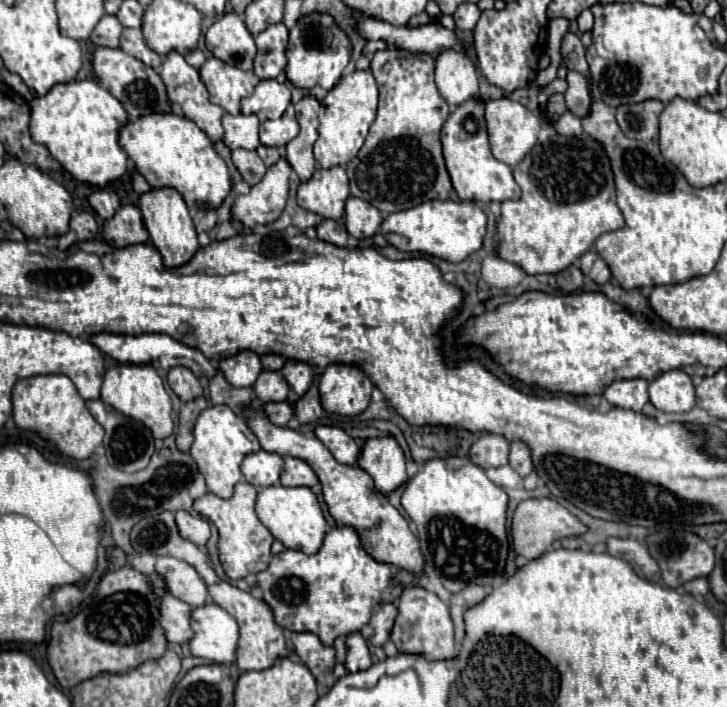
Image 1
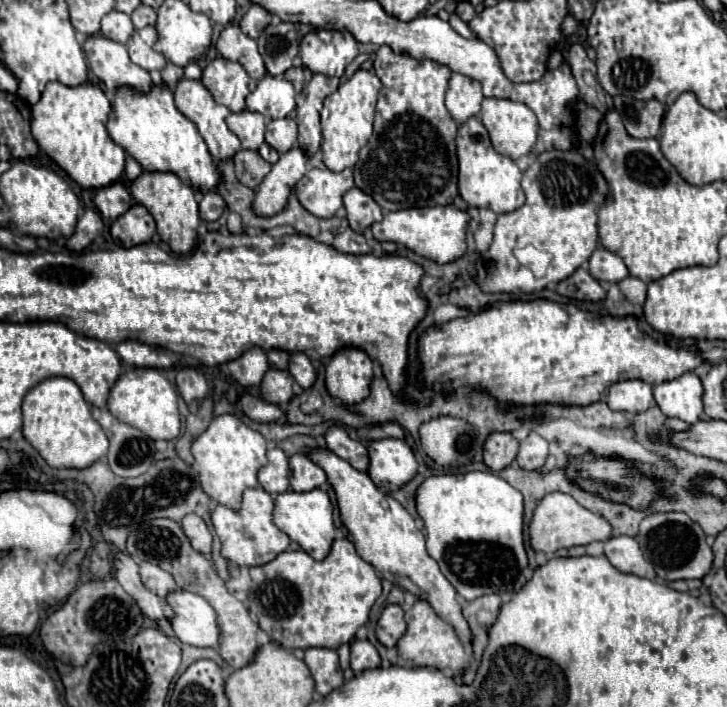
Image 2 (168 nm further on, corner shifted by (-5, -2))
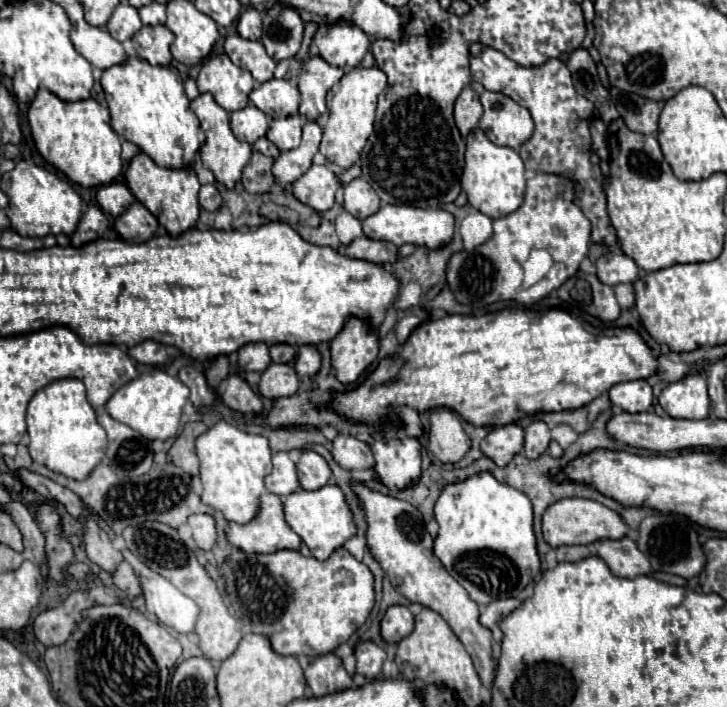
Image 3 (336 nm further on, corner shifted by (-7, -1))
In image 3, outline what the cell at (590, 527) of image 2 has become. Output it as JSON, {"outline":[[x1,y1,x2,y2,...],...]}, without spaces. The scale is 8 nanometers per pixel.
{"outline":[[564,499,556,501,556,505,550,505,542,517,542,533,550,547,562,547,562,545,588,545,598,539,620,539,626,535,626,523,624,519,608,509,606,505,594,501,594,499]]}

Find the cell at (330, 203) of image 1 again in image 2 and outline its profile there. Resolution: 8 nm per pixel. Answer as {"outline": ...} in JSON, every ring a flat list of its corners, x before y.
{"outline":[[310,168,296,184,296,196,318,218,332,218,342,208,342,196,354,188,352,170,342,172]]}

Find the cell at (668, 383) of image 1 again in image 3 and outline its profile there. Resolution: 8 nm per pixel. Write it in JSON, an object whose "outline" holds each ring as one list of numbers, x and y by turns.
{"outline":[[688,375,682,381,670,383,662,389,658,403,670,417,704,419,710,413,710,399,704,375]]}

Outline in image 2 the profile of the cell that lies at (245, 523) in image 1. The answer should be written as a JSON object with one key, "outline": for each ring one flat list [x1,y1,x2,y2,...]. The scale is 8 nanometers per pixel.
{"outline":[[260,486,244,490,240,510,232,510,220,504,216,506,216,510,212,512,212,524,222,542,222,556,228,562,238,564,240,568,254,568,272,562,278,554,288,550,290,538,272,524,272,508,274,508,272,496,264,492]]}

